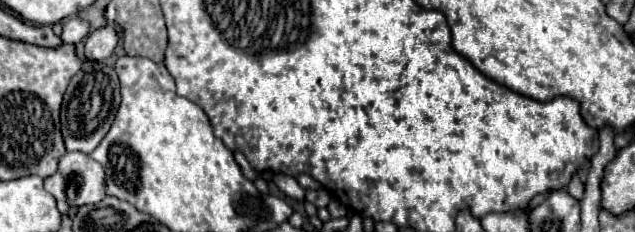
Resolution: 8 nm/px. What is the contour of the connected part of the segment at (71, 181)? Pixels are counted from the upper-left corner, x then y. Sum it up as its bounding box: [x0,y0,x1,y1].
[45,153,105,207]

